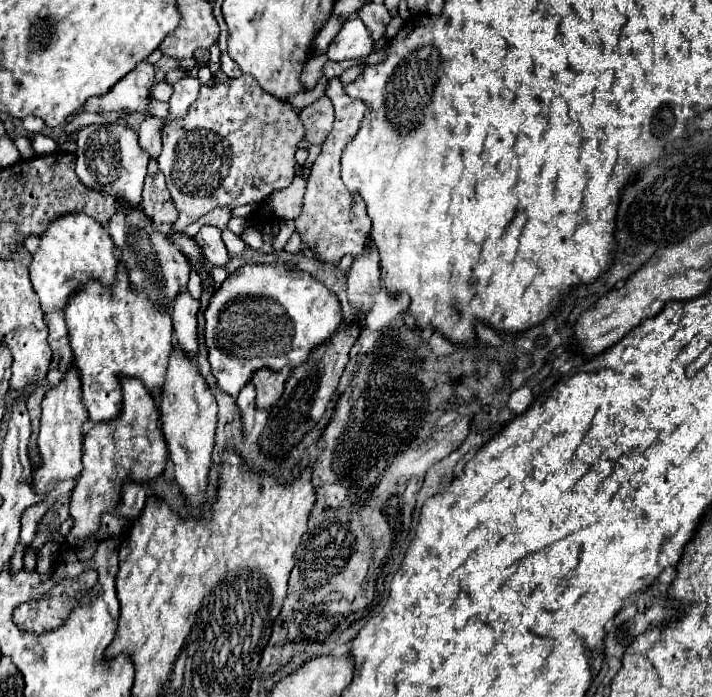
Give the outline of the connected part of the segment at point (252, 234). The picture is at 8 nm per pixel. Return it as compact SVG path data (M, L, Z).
M247 227L239 237L241 237L241 239L245 241L245 245L249 245L251 249L259 249L261 243L263 243L261 231L257 231L257 229L253 229L253 227Z

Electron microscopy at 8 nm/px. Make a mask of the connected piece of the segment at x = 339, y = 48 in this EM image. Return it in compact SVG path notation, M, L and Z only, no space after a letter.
M351 17L333 37L325 55L331 61L345 61L355 57L367 57L371 51L373 51L373 41L367 27L359 17Z

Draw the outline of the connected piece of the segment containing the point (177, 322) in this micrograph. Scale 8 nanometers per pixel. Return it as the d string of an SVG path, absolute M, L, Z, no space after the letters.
M181 291L173 303L173 329L177 345L187 351L187 355L197 355L197 311L199 299L193 299L189 291Z

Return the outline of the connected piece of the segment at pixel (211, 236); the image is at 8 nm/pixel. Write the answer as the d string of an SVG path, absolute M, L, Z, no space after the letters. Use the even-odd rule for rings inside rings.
M203 225L199 229L199 233L195 235L195 241L199 243L205 259L211 263L211 265L221 265L225 267L227 263L227 249L225 249L225 243L221 239L221 229L217 227L211 227L211 225Z

